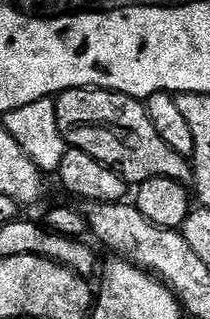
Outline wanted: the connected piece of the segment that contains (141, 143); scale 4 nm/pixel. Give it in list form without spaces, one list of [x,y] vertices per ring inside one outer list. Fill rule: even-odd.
[[[64,90],[59,96],[59,117],[65,141],[72,149],[87,152],[87,156],[113,170],[124,171],[125,150],[153,150],[157,163],[151,170],[152,177],[170,178],[182,184],[194,181],[194,167],[182,160],[179,152],[167,150],[167,143],[159,137],[159,132],[155,132],[155,124],[151,124],[144,101],[126,94],[116,94],[114,90]]]

